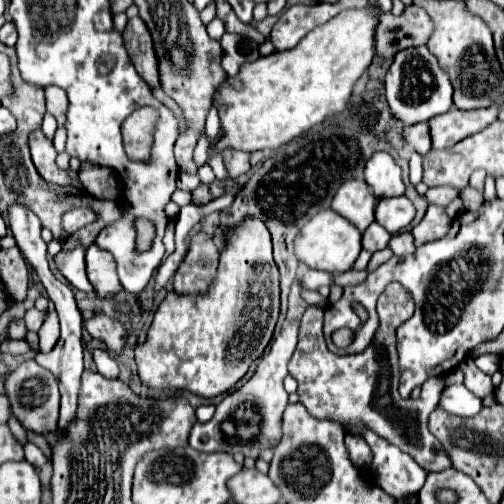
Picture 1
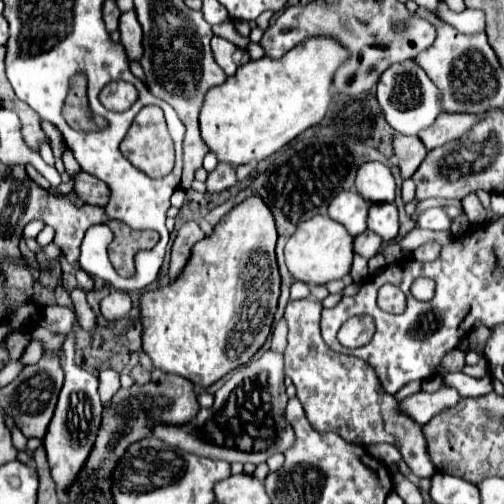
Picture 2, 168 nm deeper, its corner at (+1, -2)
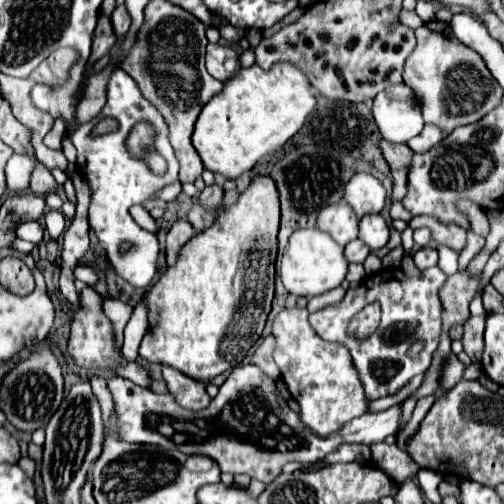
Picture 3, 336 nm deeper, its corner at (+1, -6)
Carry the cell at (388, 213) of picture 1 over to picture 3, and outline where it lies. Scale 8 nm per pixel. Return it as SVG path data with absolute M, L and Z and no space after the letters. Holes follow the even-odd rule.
M366 214L360 220L360 236L372 250L382 248L390 238L390 226L382 214Z

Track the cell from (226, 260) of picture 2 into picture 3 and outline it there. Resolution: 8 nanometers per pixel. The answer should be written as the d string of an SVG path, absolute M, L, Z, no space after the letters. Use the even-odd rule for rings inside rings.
M256 176L256 180L240 194L236 204L224 208L210 228L186 242L178 262L142 296L142 302L148 306L150 328L140 344L140 356L148 362L172 366L198 382L210 382L214 376L232 368L222 354L238 354L240 364L246 358L246 352L260 338L272 310L278 224L278 190L268 178Z

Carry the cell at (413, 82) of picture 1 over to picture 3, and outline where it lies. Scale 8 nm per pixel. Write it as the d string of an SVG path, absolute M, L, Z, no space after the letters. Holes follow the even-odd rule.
M404 82L380 92L374 98L372 114L384 140L398 144L406 144L410 138L418 136L426 124L412 88Z

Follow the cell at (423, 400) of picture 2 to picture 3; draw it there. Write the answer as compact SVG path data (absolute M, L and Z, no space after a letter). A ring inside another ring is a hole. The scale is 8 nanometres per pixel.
M256 364L236 366L220 386L218 396L200 412L184 410L170 394L154 394L120 376L110 378L108 388L114 396L122 440L156 446L174 444L174 448L184 454L210 456L222 472L248 474L264 484L270 484L288 462L316 462L344 442L374 444L386 436L396 436L402 418L402 406L398 404L384 412L368 412L362 418L354 418L354 422L348 422L338 434L322 438L302 424L276 390L276 382Z

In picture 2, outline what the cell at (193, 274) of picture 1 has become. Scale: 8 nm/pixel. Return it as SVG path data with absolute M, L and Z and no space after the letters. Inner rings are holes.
M184 222L180 228L178 228L178 234L176 234L176 240L172 244L172 258L170 258L170 280L174 280L182 268L186 266L188 258L190 258L190 252L192 252L192 246L202 240L206 234L200 230L200 226L196 222Z

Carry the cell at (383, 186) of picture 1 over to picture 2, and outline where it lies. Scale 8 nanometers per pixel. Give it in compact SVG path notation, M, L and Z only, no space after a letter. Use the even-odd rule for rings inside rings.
M366 162L356 174L356 192L366 198L366 202L394 202L396 184L390 168L382 162Z

